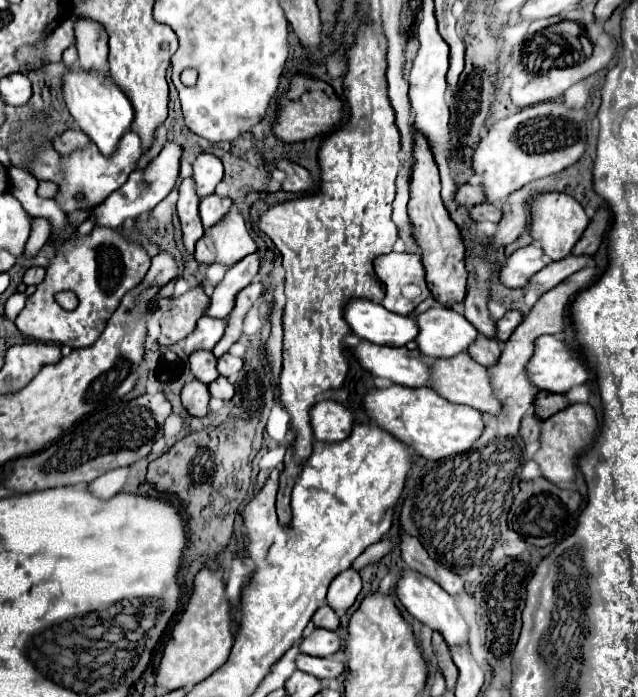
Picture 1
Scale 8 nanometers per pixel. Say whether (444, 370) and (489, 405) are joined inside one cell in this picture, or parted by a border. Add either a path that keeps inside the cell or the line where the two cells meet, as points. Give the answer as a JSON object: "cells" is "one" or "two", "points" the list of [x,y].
{"cells":"one","points":[[467,388]]}

